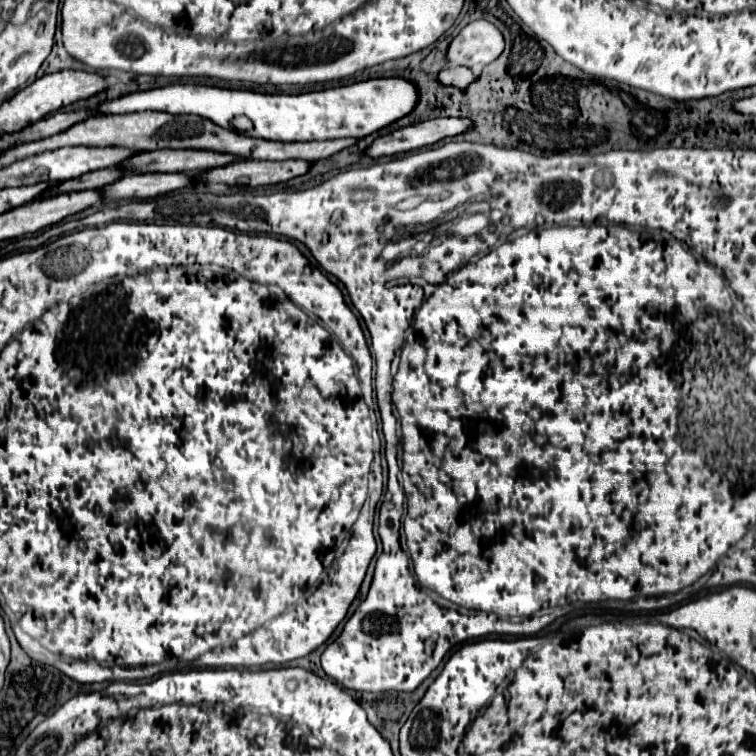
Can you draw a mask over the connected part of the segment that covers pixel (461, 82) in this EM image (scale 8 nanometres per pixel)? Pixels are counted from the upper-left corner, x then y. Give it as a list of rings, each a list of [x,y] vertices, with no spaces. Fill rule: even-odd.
[[[450,66],[438,74],[438,82],[446,84],[446,86],[458,86],[458,88],[466,88],[476,78],[478,76],[466,66]]]

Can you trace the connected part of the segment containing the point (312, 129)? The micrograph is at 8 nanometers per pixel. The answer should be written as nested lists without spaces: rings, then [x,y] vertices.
[[[374,78],[356,82],[352,86],[330,88],[320,92],[308,92],[298,96],[286,94],[258,94],[248,90],[226,90],[216,86],[164,86],[146,92],[134,92],[100,104],[102,114],[126,114],[140,110],[158,110],[168,114],[198,114],[214,120],[218,126],[230,128],[234,116],[248,116],[254,128],[248,132],[256,138],[282,140],[282,142],[306,142],[306,140],[332,140],[332,138],[364,138],[396,120],[408,116],[418,102],[418,88],[406,78]]]

